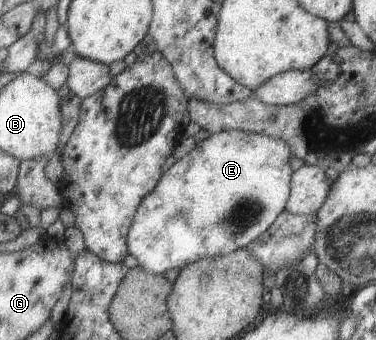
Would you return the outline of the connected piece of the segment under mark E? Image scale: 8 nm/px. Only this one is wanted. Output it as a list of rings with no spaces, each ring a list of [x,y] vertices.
[[[236,129],[211,133],[164,170],[154,188],[142,198],[126,237],[127,252],[146,272],[162,275],[170,268],[181,269],[198,259],[244,248],[285,209],[292,174],[290,159],[290,150],[282,140]]]

